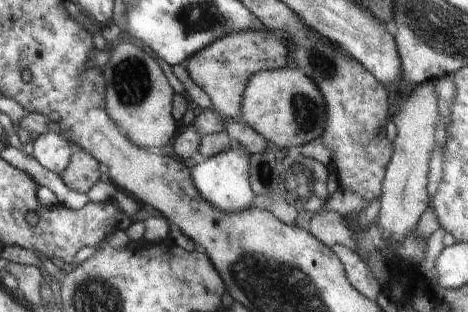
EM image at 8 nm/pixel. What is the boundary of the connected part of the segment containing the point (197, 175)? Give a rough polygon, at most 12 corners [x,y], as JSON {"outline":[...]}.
{"outline":[[237,144],[190,164],[201,197],[230,213],[250,208],[250,153]]}

